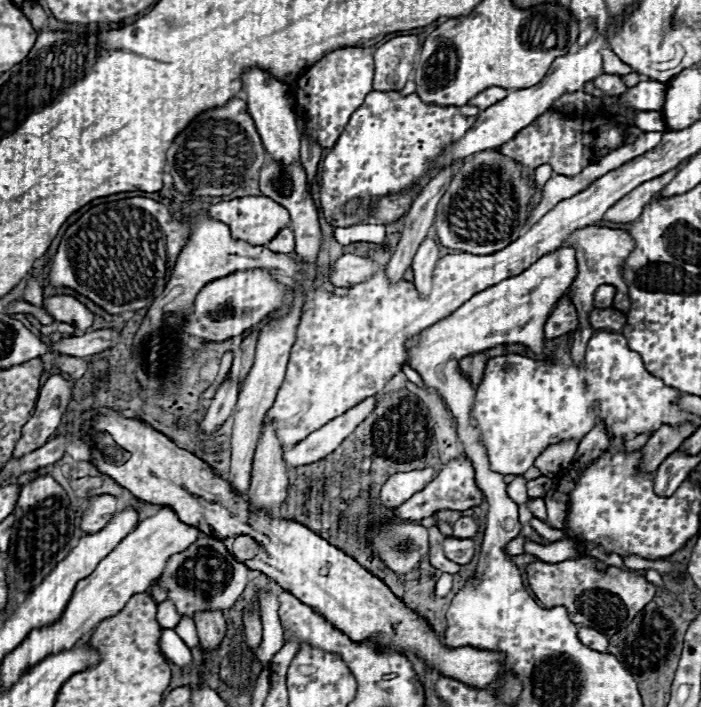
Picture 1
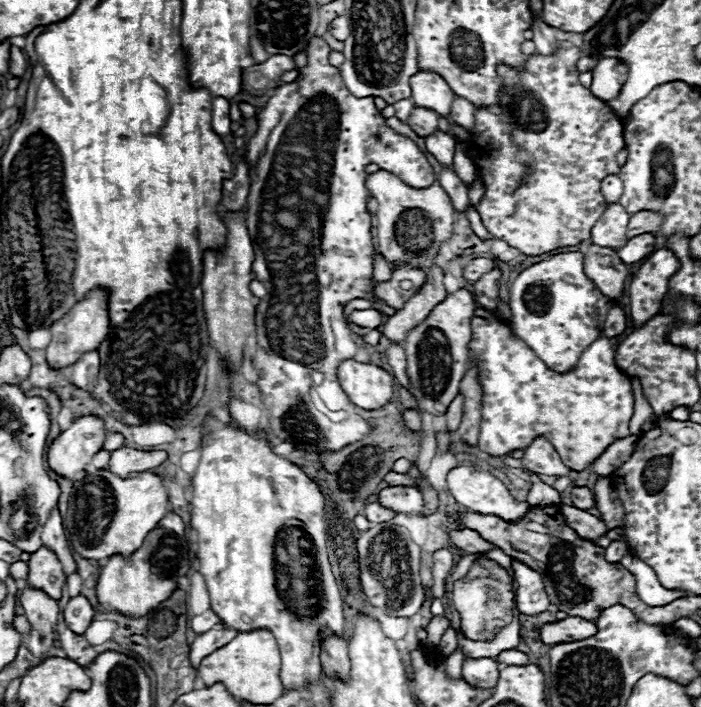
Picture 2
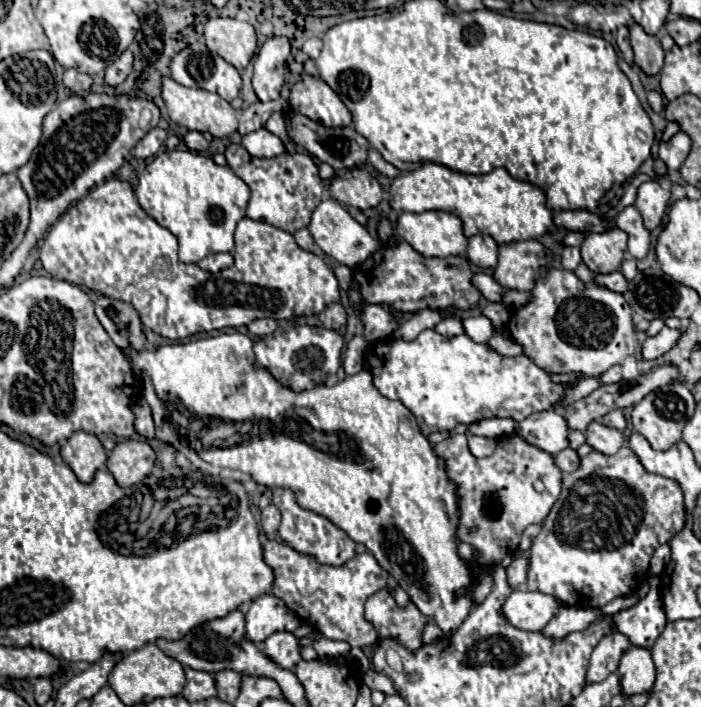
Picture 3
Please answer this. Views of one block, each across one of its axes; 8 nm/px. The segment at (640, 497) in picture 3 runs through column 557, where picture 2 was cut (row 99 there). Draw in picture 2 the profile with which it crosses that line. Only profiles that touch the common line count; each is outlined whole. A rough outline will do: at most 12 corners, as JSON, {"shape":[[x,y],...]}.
{"shape":[[580,50],[528,56],[476,110],[492,238],[588,240],[622,122]]}

